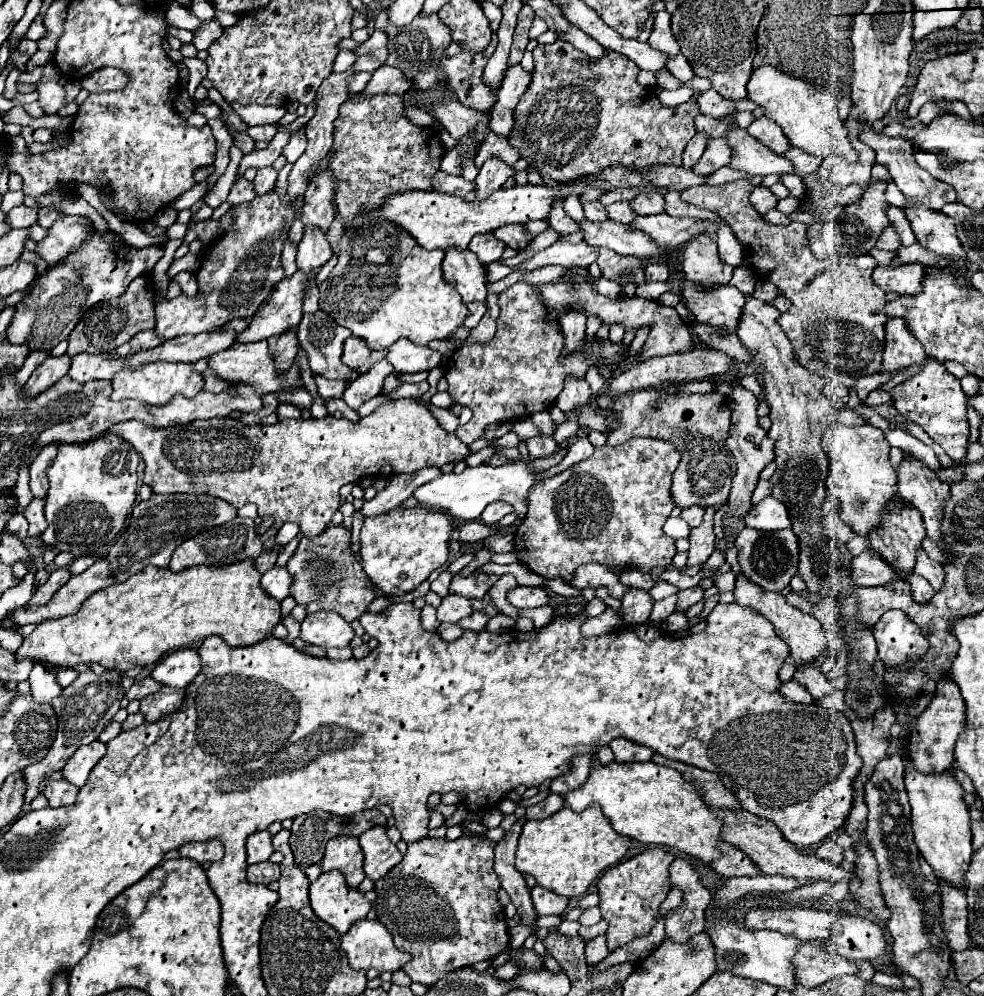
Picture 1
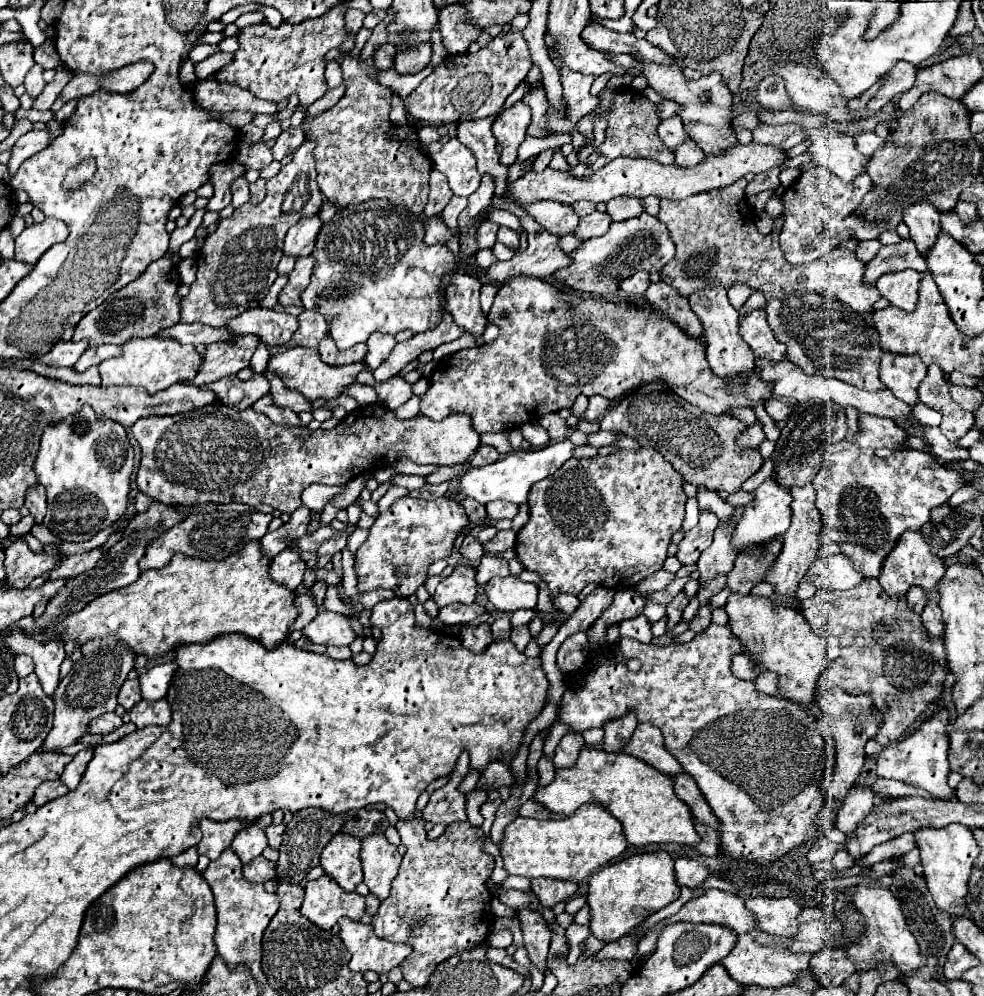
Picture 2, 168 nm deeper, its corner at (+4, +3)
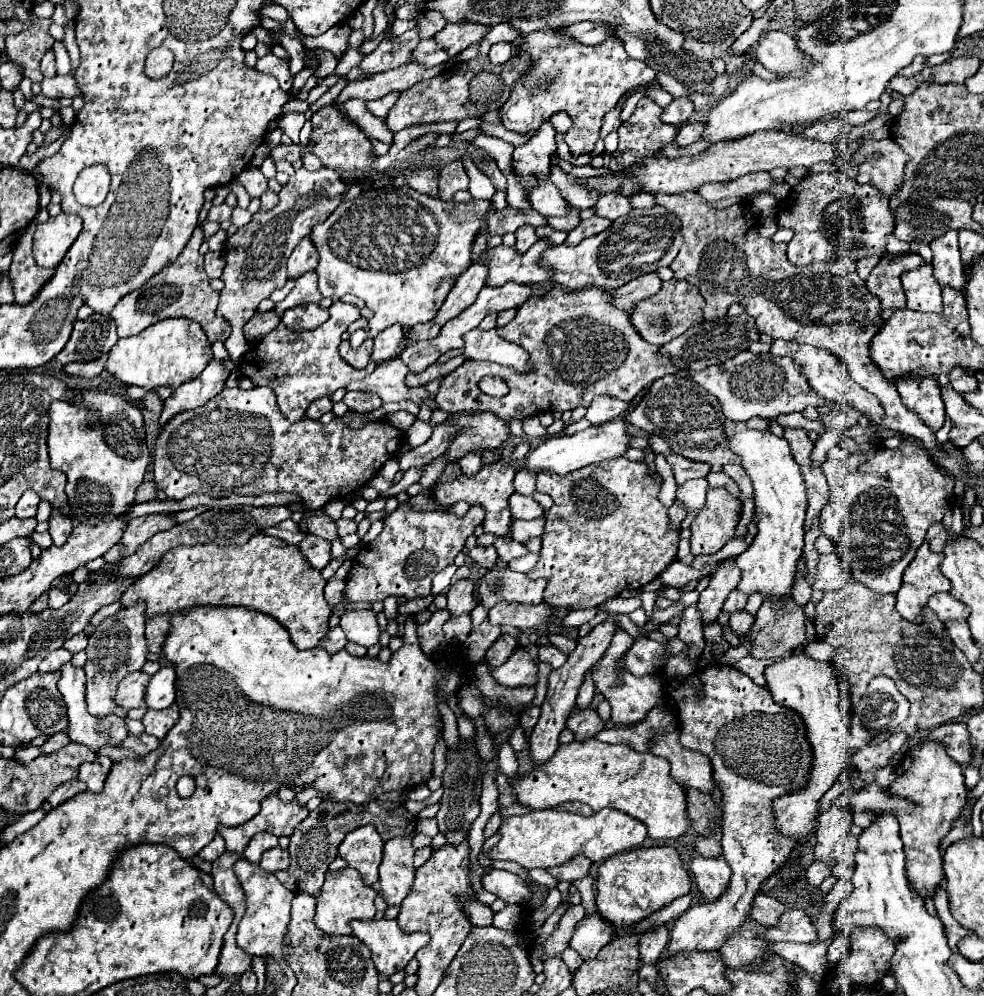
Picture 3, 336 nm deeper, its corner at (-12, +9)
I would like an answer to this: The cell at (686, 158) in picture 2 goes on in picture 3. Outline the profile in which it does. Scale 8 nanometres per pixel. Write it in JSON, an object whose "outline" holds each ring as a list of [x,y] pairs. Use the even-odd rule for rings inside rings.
{"outline":[[[692,121],[692,123],[684,123],[680,129],[678,129],[678,135],[676,135],[676,143],[680,147],[688,147],[696,141],[696,137],[700,137],[700,129],[704,129],[704,125],[700,121]]]}

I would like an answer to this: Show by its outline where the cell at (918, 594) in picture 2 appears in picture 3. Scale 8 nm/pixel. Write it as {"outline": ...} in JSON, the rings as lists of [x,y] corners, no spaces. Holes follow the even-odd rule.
{"outline":[[[936,593],[930,597],[928,607],[938,615],[944,623],[966,623],[968,621],[968,607],[960,601],[956,601],[950,593]]]}

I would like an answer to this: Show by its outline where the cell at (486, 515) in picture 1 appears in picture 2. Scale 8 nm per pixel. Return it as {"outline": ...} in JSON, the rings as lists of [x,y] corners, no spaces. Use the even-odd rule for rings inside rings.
{"outline":[[[492,501],[486,505],[486,515],[488,519],[512,519],[518,513],[518,507],[514,503],[504,503],[504,501]]]}

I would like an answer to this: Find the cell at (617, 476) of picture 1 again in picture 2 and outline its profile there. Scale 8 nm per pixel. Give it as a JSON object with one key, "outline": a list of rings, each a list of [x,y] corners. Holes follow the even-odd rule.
{"outline":[[[652,447],[618,449],[606,457],[568,459],[554,475],[530,487],[530,517],[516,535],[514,551],[524,569],[536,571],[548,583],[552,597],[558,593],[578,595],[586,583],[614,591],[636,587],[642,579],[662,569],[668,557],[670,539],[682,525],[688,499],[682,483],[682,475]]]}

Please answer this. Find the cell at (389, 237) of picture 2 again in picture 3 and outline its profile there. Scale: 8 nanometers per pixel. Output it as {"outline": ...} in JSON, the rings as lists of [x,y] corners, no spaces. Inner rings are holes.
{"outline":[[[408,185],[402,187],[364,187],[352,201],[342,201],[334,213],[310,233],[310,239],[318,251],[318,289],[324,297],[352,293],[366,303],[374,313],[368,319],[366,329],[356,329],[350,335],[350,345],[356,349],[366,339],[374,339],[388,325],[416,325],[432,321],[436,309],[444,303],[452,283],[468,269],[472,261],[472,247],[480,233],[482,221],[490,209],[490,201],[474,199],[470,191],[458,191],[450,201],[434,199],[414,191]]]}

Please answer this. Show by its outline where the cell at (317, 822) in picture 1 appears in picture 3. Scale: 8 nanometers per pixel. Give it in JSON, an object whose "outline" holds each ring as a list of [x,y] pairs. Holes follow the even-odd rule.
{"outline":[[[322,801],[318,809],[310,811],[308,819],[296,825],[294,833],[290,835],[290,867],[288,871],[278,871],[274,873],[278,881],[290,889],[292,893],[308,893],[308,895],[318,895],[324,883],[324,875],[328,871],[328,865],[336,859],[338,855],[338,845],[342,843],[342,837],[350,833],[356,827],[362,825],[374,825],[376,831],[384,841],[390,841],[392,837],[406,837],[416,831],[416,815],[412,815],[402,803],[392,803],[392,801],[368,801],[368,803],[352,803],[352,801]]]}

